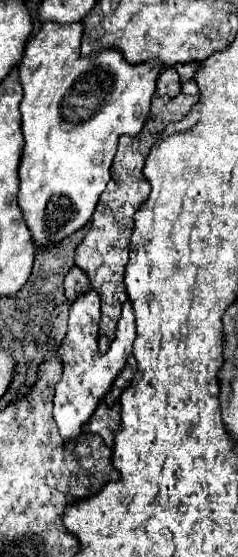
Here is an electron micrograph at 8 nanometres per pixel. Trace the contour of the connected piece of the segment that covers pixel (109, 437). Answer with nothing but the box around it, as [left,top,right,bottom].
[85,402,121,448]

